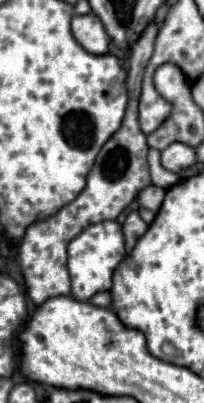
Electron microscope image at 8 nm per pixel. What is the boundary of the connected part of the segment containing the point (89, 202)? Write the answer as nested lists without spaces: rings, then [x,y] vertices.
[[[151,22],[137,42],[131,46],[131,66],[129,66],[129,108],[123,120],[123,126],[107,140],[107,144],[97,154],[97,160],[87,174],[87,184],[81,190],[81,194],[59,208],[55,216],[47,216],[43,220],[33,222],[27,226],[25,236],[19,246],[19,266],[25,278],[27,296],[35,302],[35,306],[41,306],[47,298],[69,294],[69,272],[67,272],[67,244],[89,224],[97,224],[103,220],[115,220],[135,198],[137,194],[151,184],[149,178],[149,166],[147,166],[147,138],[139,128],[137,122],[137,96],[141,92],[141,78],[145,64],[151,58],[153,44],[159,32],[159,24]]]

